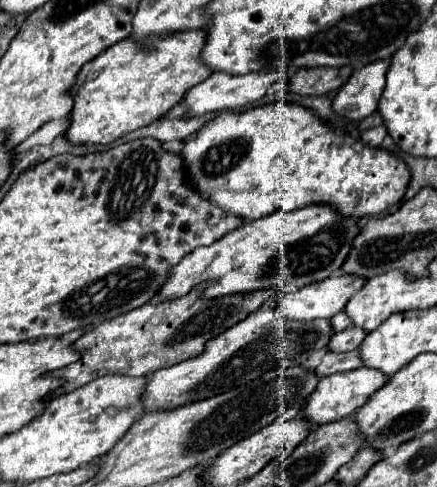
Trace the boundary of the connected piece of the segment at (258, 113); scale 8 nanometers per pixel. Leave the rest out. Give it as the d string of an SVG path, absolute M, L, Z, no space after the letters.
M284 100L244 112L218 114L184 142L180 156L186 166L188 184L214 206L242 220L258 220L274 210L296 210L310 204L328 204L340 216L364 220L400 202L408 184L408 168L398 156L382 148L370 148L358 136L332 130L310 110Z

